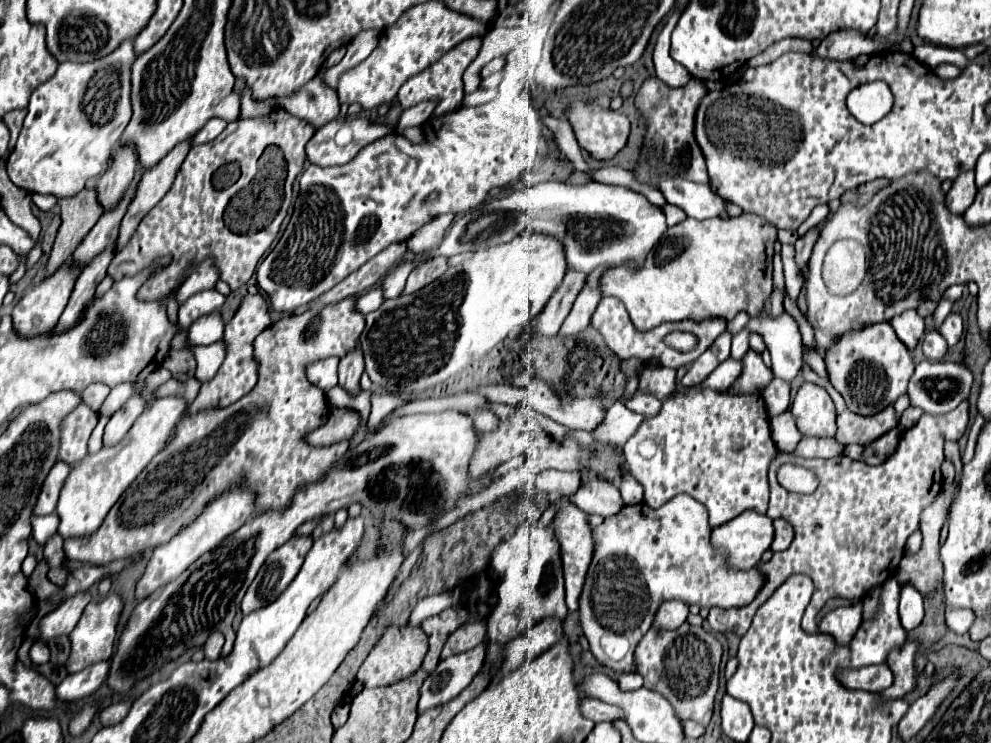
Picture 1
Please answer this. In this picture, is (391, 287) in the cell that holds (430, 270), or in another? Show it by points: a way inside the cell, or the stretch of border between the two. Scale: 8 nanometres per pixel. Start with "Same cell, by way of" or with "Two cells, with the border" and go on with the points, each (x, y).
Two cells, with the border (401, 295), (401, 293), (404, 291), (408, 276), (419, 265), (421, 265), (421, 263), (423, 263), (424, 258)

